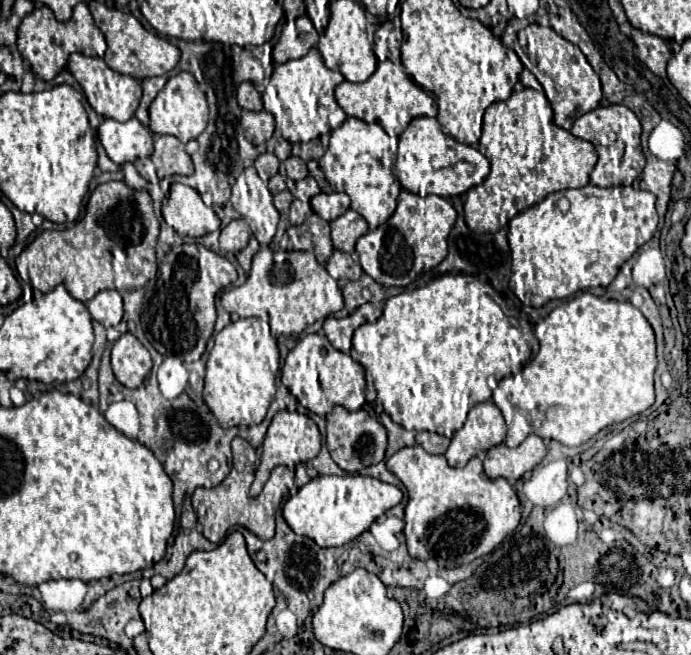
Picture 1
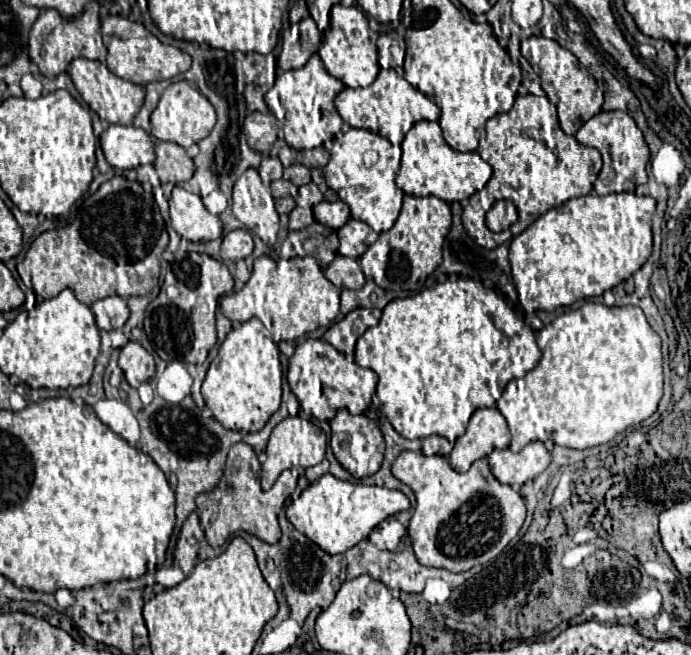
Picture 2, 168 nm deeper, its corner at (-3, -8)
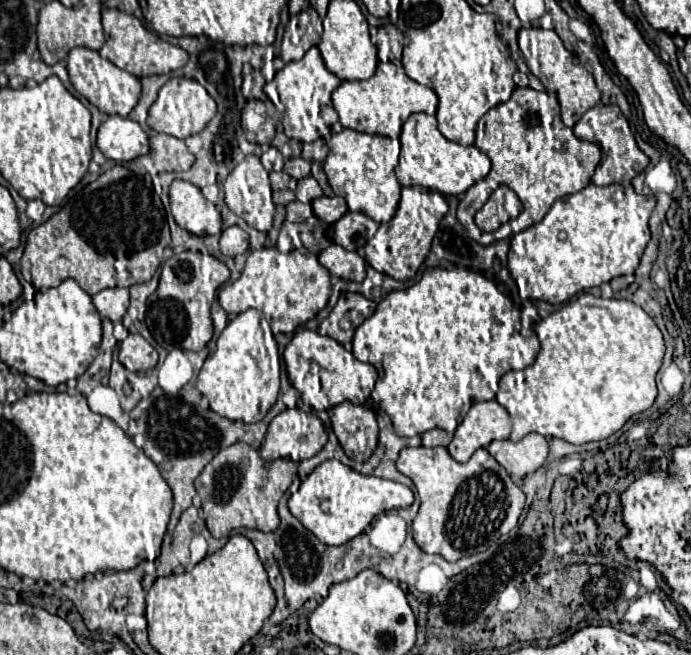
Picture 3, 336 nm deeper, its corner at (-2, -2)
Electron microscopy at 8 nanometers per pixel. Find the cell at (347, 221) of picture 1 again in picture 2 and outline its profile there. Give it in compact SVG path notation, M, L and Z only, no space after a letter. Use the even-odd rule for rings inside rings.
M357 219L347 221L337 231L337 235L339 235L339 255L351 257L351 259L359 259L378 237L378 234L367 223L357 221Z

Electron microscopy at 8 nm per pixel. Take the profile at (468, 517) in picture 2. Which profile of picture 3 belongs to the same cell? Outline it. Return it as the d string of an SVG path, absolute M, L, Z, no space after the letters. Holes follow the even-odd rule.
M406 447L400 451L396 467L400 473L410 477L418 489L422 505L412 523L412 535L426 553L442 555L446 561L458 561L460 557L484 551L500 535L512 531L518 525L518 517L524 509L524 493L518 485L514 485L506 469L498 465L498 461L486 449L478 449L466 463L458 463L450 457L446 447Z

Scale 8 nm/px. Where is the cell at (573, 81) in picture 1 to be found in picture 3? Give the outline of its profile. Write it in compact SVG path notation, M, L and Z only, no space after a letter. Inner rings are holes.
M533 27L522 28L518 32L518 46L530 72L540 79L546 91L558 95L562 121L566 127L574 127L576 121L600 101L600 91L594 83L594 77L582 67L576 55L572 55L564 47L564 43L560 41L555 31Z

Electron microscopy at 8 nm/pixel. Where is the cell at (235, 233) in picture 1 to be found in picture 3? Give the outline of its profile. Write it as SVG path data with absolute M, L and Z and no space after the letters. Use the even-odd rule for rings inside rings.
M238 225L228 227L222 231L220 237L220 251L226 257L236 257L240 253L246 253L250 249L248 245L248 233L244 229L240 229Z

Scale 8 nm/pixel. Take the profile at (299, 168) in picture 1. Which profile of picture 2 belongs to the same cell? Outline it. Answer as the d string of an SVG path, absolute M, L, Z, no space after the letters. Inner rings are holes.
M293 163L289 169L287 169L287 175L289 175L289 181L297 187L301 185L307 185L311 183L311 171L307 167L303 167L301 163Z

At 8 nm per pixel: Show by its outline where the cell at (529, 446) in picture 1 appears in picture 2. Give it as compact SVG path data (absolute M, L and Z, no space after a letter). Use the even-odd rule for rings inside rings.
M533 441L519 453L513 453L509 449L495 449L489 455L489 469L497 477L497 481L511 487L521 487L525 481L541 475L547 469L549 461L551 455L545 445L541 441Z

